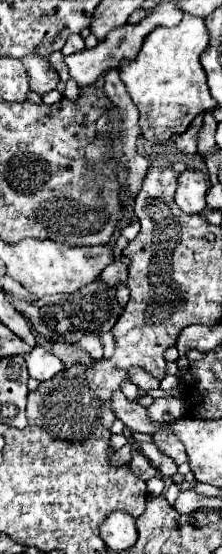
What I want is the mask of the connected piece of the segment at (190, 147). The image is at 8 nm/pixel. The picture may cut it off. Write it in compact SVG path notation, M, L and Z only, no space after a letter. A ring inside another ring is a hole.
M197 117L197 119L191 123L191 127L183 133L183 137L179 135L179 137L173 139L173 141L175 141L175 147L177 147L181 153L185 153L185 155L197 155L197 133L199 133L201 125L203 125L203 117Z

